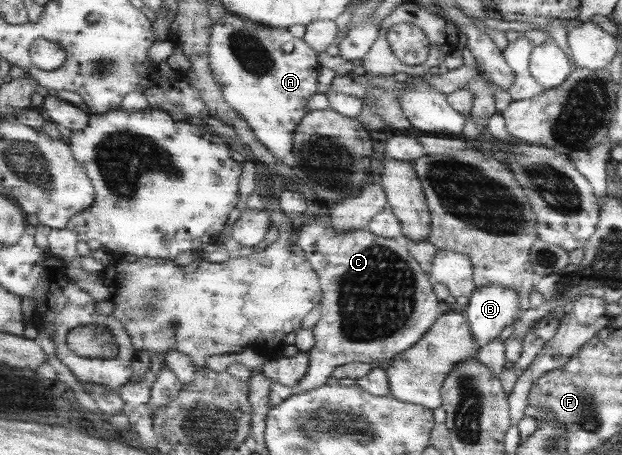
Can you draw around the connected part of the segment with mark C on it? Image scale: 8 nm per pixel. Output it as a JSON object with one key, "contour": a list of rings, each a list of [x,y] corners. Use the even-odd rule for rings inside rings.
{"contour":[[[315,217],[308,221],[305,221],[302,226],[299,224],[299,228],[296,229],[296,234],[292,238],[294,244],[296,244],[296,248],[300,248],[300,250],[304,251],[304,258],[306,262],[311,266],[311,270],[316,274],[317,283],[321,292],[321,299],[318,301],[318,320],[314,323],[312,329],[313,334],[313,345],[310,347],[310,350],[307,353],[308,358],[308,369],[306,369],[306,373],[304,373],[304,377],[300,378],[300,381],[291,388],[292,395],[300,394],[315,388],[318,388],[322,385],[328,384],[328,378],[330,378],[330,374],[332,374],[332,370],[336,368],[336,366],[343,365],[344,363],[350,362],[361,362],[361,363],[370,363],[373,366],[378,364],[379,362],[393,358],[394,355],[401,353],[403,350],[406,350],[412,346],[412,344],[416,344],[418,340],[420,340],[420,336],[430,328],[430,324],[438,318],[440,314],[440,310],[438,309],[438,300],[432,293],[432,287],[430,281],[427,279],[427,276],[424,272],[422,272],[421,268],[418,266],[418,263],[410,257],[407,252],[407,248],[404,242],[397,239],[391,238],[382,238],[379,236],[374,236],[368,229],[367,226],[362,226],[362,228],[356,228],[354,230],[348,230],[348,232],[340,232],[340,234],[336,234],[334,230],[332,230],[332,224],[330,224],[329,217]]]}

